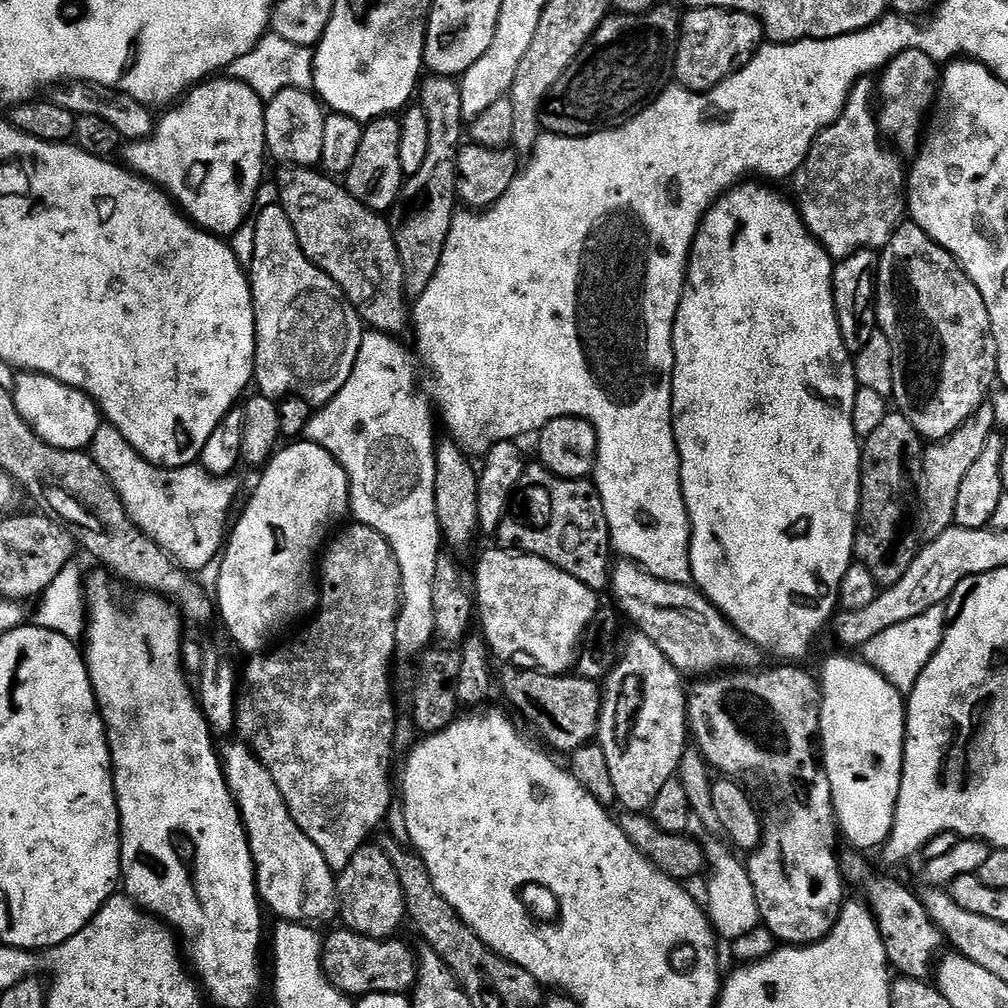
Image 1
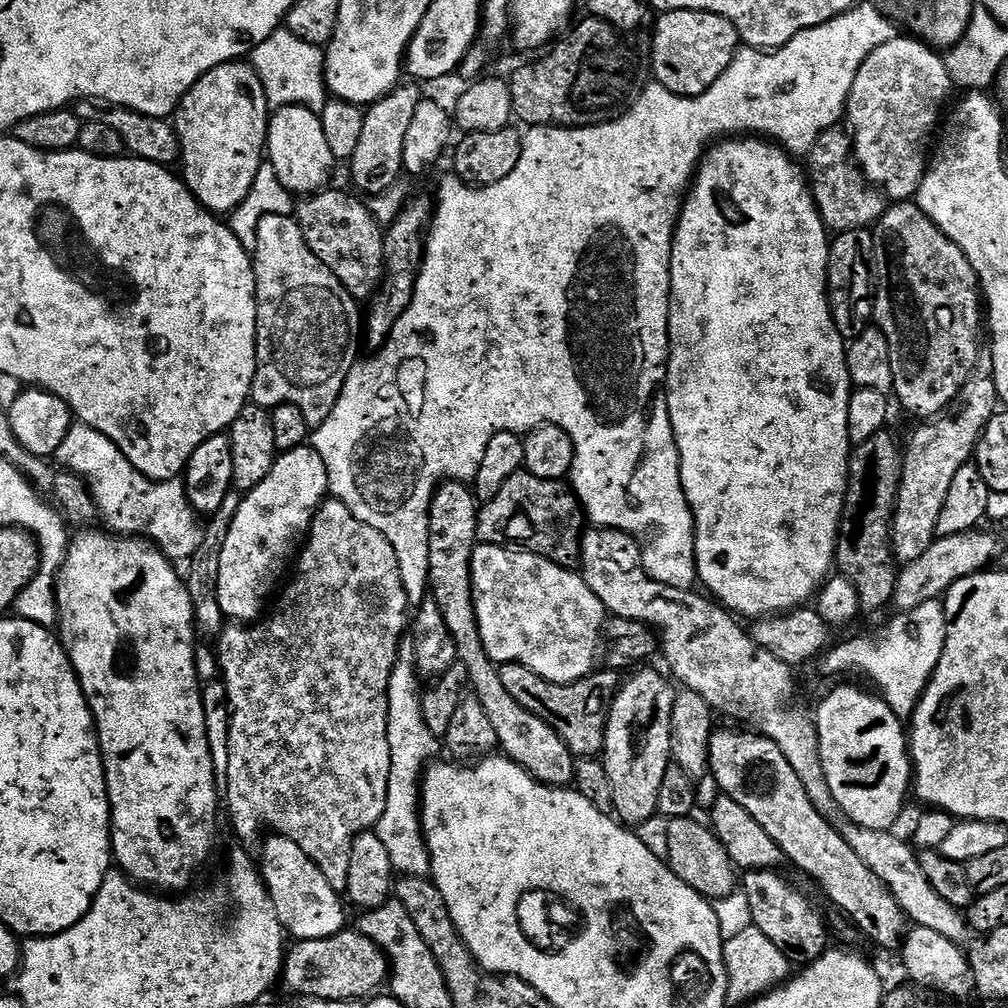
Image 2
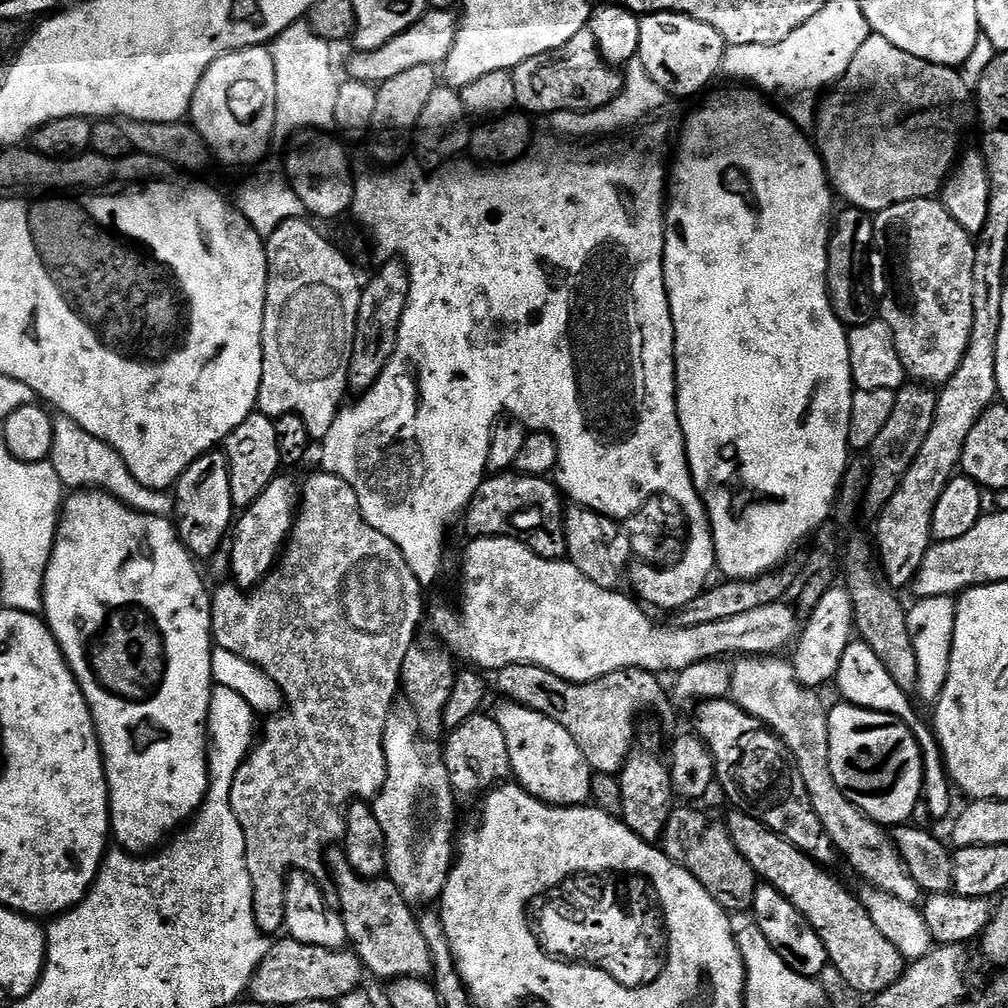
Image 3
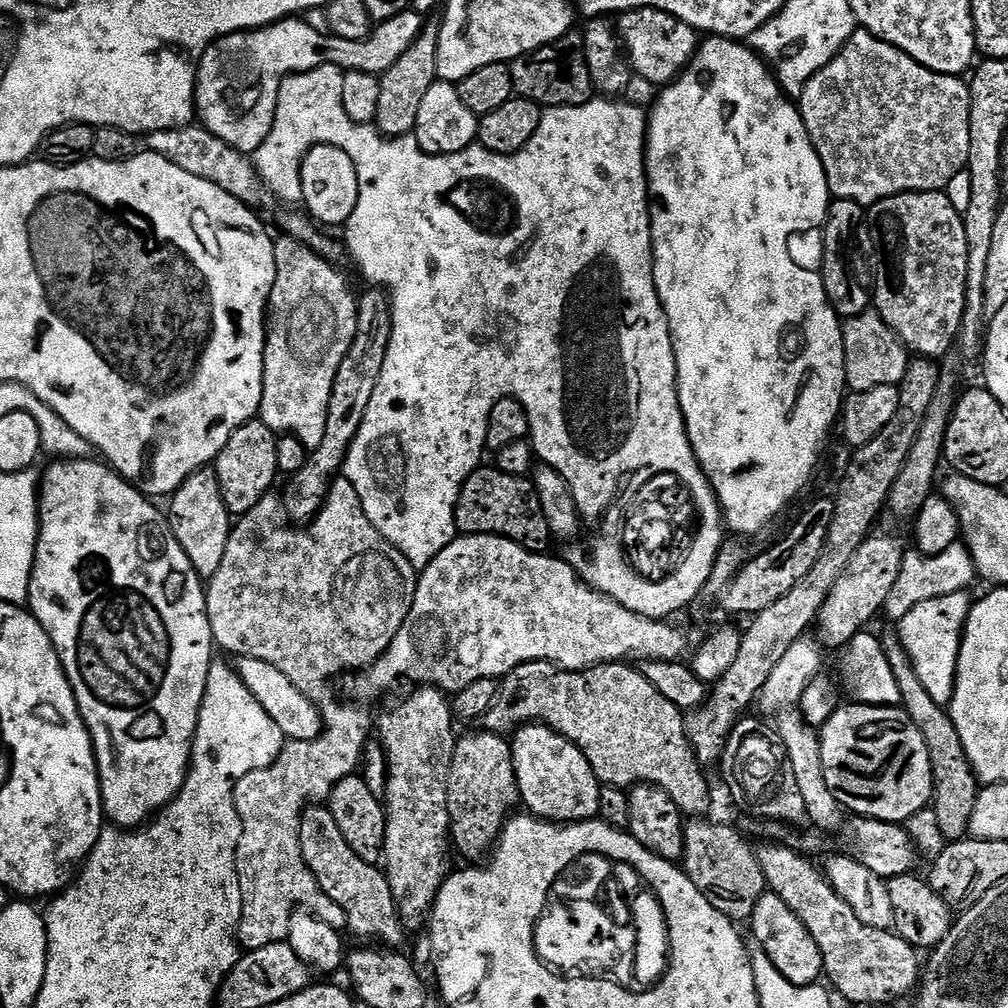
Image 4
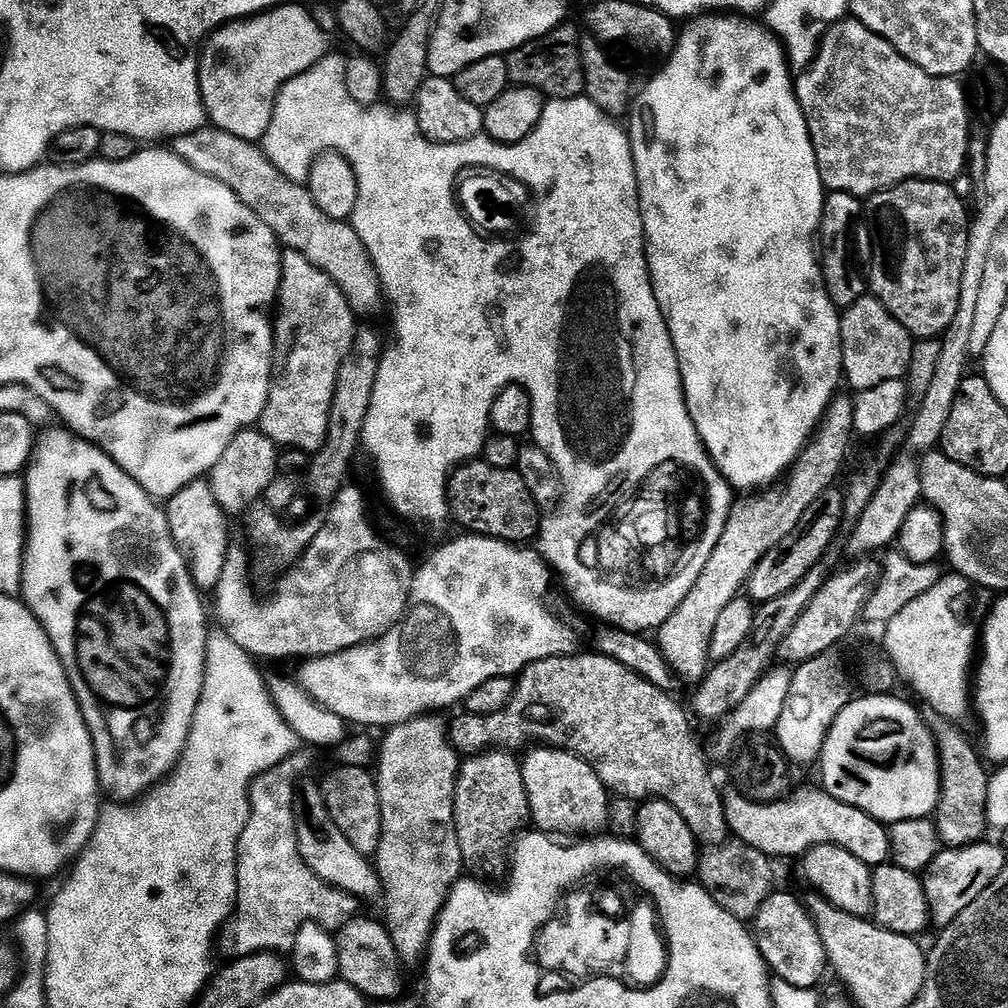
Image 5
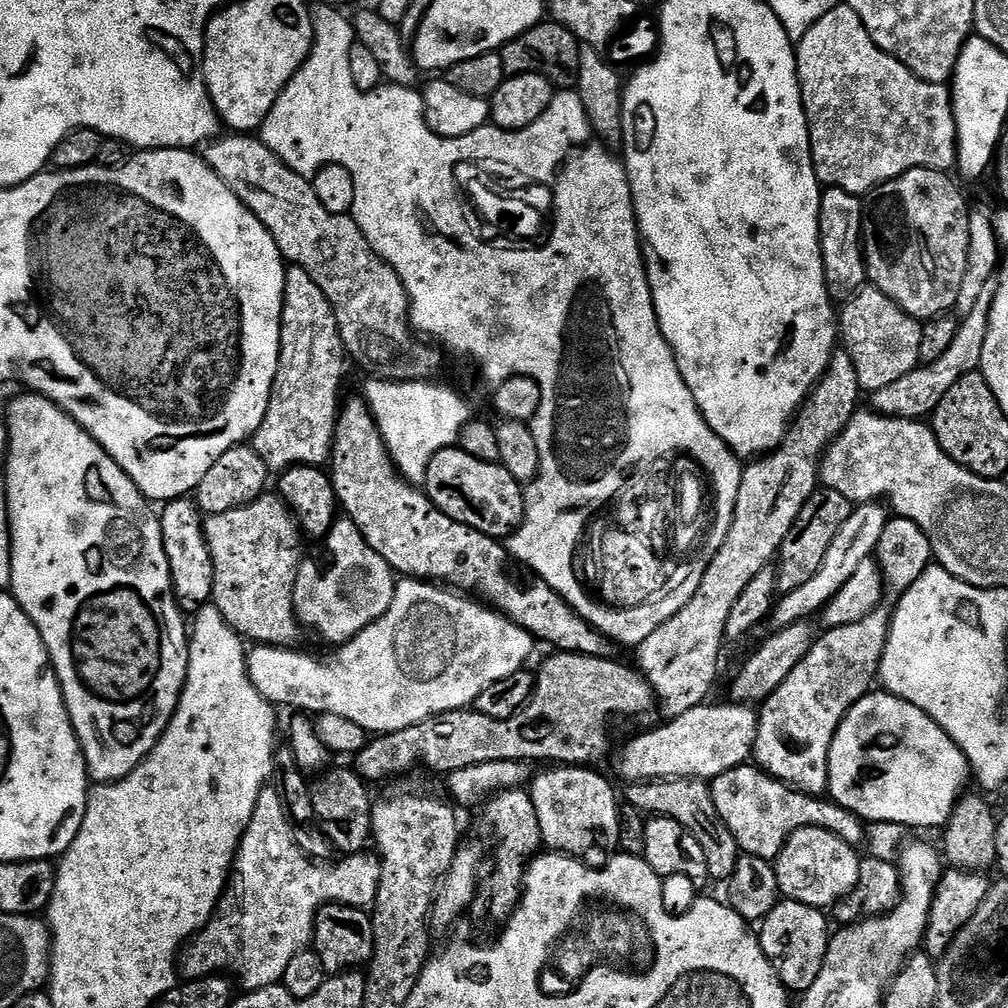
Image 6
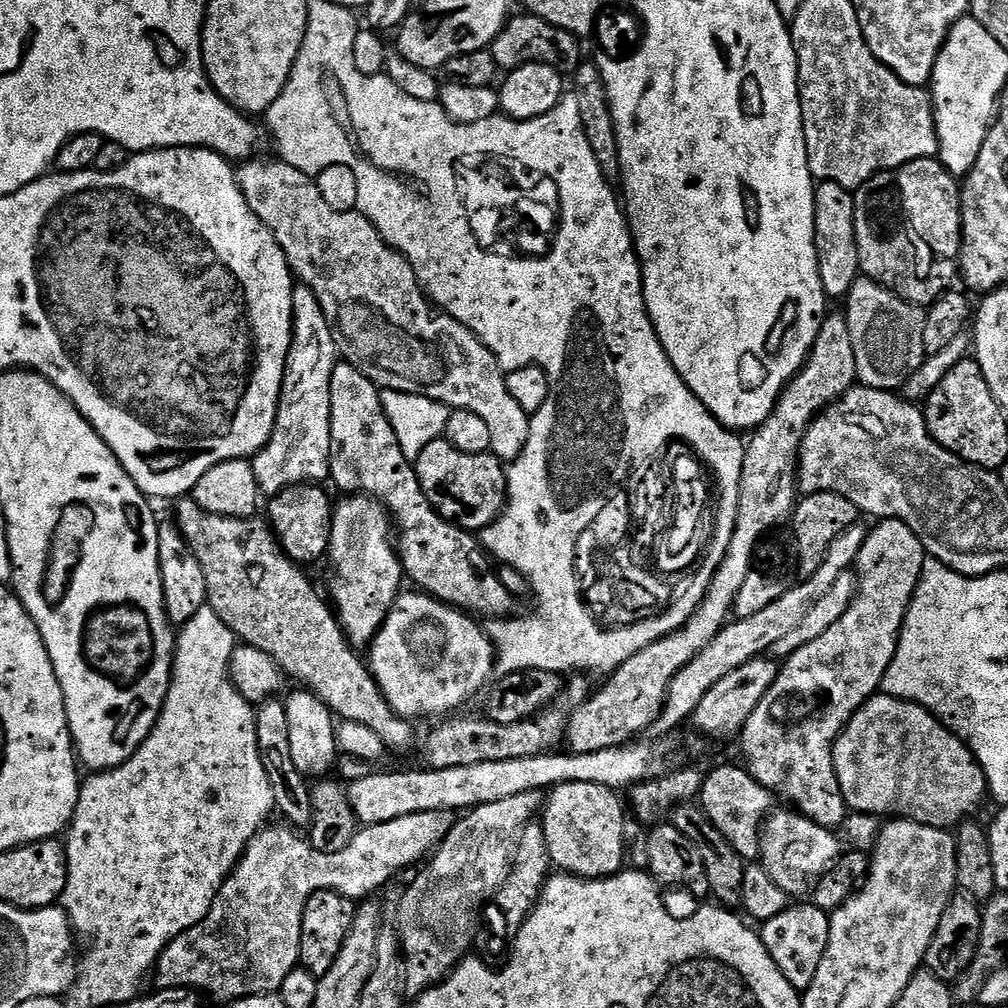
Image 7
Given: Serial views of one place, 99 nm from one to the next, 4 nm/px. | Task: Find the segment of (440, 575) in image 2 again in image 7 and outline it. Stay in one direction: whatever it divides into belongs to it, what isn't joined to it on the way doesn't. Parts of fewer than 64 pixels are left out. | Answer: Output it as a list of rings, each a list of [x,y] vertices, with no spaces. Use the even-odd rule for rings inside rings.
[[[570,782],[569,784],[557,784],[555,788],[547,793],[546,803],[542,809],[542,823],[544,825],[544,833],[546,834],[546,846],[550,850],[550,858],[553,865],[561,873],[569,876],[578,876],[582,880],[603,880],[605,876],[615,876],[617,872],[621,871],[626,864],[626,843],[623,834],[623,826],[626,819],[626,804],[620,801],[621,793],[615,788],[607,788],[601,784],[594,782]]]

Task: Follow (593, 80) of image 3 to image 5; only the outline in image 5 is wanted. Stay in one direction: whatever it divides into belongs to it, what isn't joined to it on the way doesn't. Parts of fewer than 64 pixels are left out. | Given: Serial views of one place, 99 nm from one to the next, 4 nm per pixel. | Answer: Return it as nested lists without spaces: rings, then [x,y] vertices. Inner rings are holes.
[[[565,22],[537,40],[526,42],[520,48],[507,53],[508,79],[521,88],[533,88],[543,92],[545,97],[565,100],[584,95],[584,67],[580,57],[579,32],[571,22]]]

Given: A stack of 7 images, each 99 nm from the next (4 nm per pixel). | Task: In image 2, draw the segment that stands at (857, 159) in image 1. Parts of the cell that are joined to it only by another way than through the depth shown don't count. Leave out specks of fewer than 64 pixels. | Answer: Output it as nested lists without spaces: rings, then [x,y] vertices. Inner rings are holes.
[[[843,127],[827,128],[820,135],[806,157],[806,168],[810,173],[812,197],[829,233],[871,229],[884,217],[886,197],[879,188],[872,187],[860,171],[852,151],[851,135]]]

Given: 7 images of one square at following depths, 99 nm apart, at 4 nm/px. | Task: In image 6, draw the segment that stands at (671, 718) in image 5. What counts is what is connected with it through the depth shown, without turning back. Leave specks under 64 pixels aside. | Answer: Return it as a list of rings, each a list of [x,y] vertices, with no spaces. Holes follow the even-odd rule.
[[[557,651],[556,656],[552,656],[544,665],[541,666],[540,672],[535,673],[536,684],[532,688],[532,695],[522,705],[520,709],[514,713],[510,718],[499,720],[498,718],[486,718],[486,714],[477,712],[475,710],[461,710],[459,712],[440,712],[437,716],[431,716],[429,720],[423,720],[420,724],[410,726],[401,732],[386,732],[377,735],[375,738],[369,739],[368,743],[364,745],[361,752],[357,752],[354,757],[354,770],[358,775],[365,780],[365,782],[373,782],[372,780],[386,780],[390,776],[400,776],[403,772],[408,772],[411,768],[416,768],[419,764],[425,764],[434,772],[441,772],[447,774],[450,772],[457,772],[464,770],[466,766],[474,766],[475,764],[485,764],[486,762],[500,762],[502,760],[523,760],[525,762],[537,762],[536,760],[548,760],[544,762],[551,762],[553,765],[560,766],[592,766],[595,765],[595,760],[600,760],[608,752],[608,723],[611,722],[615,716],[644,716],[648,711],[653,711],[654,697],[652,694],[652,687],[648,685],[647,680],[640,675],[639,671],[627,668],[624,664],[619,664],[619,659],[613,658],[607,660],[606,658],[598,658],[597,656],[587,656],[586,654],[578,654],[577,652],[562,652]],[[677,778],[671,782],[636,782],[631,785],[626,804],[641,814],[674,818],[694,838],[698,838],[698,846],[706,854],[706,870],[714,881],[726,882],[734,874],[734,866],[738,866],[742,855],[738,842],[734,842],[734,834],[726,830],[726,822],[718,818],[718,810],[714,810],[714,798],[711,787],[705,781],[691,778]]]

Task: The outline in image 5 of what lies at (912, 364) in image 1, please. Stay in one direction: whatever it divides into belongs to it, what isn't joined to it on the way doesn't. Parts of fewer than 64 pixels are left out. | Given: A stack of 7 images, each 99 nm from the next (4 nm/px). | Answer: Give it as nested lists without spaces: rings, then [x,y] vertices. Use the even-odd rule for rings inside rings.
[[[907,180],[901,184],[895,184],[893,188],[887,188],[884,192],[875,192],[867,197],[862,208],[863,223],[868,223],[868,232],[872,235],[872,273],[869,271],[866,276],[870,285],[871,295],[883,302],[902,326],[913,338],[930,340],[943,337],[944,331],[954,322],[954,314],[958,314],[958,294],[962,290],[962,266],[966,266],[966,246],[968,245],[968,229],[970,227],[970,212],[964,209],[964,204],[960,201],[960,196],[955,192],[951,183],[943,180]]]

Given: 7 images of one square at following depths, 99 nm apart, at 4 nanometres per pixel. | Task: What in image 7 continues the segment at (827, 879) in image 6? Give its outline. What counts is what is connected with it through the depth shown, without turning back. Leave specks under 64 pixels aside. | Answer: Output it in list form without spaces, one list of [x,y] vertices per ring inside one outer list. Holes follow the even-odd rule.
[[[795,810],[787,811],[773,811],[765,820],[759,863],[763,864],[770,878],[788,892],[789,897],[800,898],[803,892],[804,895],[811,893],[816,883],[832,869],[842,855],[842,847],[833,829],[823,828]]]

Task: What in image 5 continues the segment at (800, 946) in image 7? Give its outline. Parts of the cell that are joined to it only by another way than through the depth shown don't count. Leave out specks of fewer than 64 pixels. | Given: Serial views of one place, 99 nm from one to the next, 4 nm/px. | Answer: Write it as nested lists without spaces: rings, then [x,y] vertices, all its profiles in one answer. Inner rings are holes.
[[[773,891],[772,896],[762,902],[762,910],[758,910],[754,921],[756,945],[775,979],[785,980],[791,986],[815,989],[824,976],[824,968],[826,972],[829,967],[822,938],[818,938],[816,923],[802,900],[800,904],[798,897],[780,891]]]

